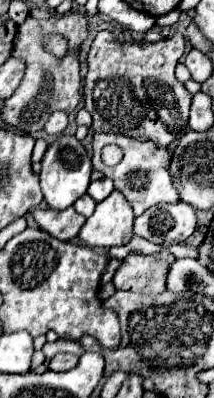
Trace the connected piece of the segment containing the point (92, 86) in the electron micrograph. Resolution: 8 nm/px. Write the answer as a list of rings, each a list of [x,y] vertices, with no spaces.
[[[101,30],[87,54],[85,110],[93,116],[93,132],[113,132],[137,140],[153,140],[169,148],[189,132],[191,92],[175,78],[175,66],[185,52],[185,36],[173,34],[157,44],[119,42],[109,30]]]

